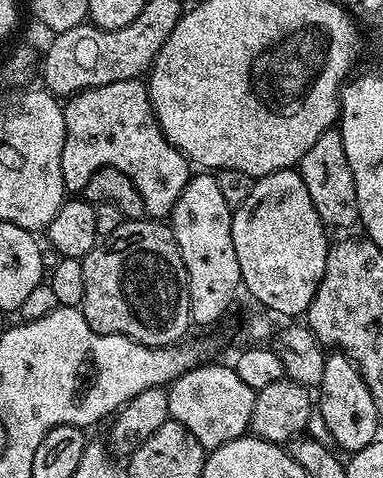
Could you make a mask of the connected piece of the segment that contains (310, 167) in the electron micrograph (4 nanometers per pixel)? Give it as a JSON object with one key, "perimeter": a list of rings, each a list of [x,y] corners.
{"perimeter":[[[339,128],[328,129],[314,147],[302,155],[298,166],[300,178],[306,183],[306,191],[310,191],[310,199],[314,199],[314,211],[324,220],[325,226],[336,229],[348,229],[360,220],[358,211],[358,191],[354,191],[354,171],[350,171],[350,163],[346,160],[346,147],[342,147],[342,135]]]}

